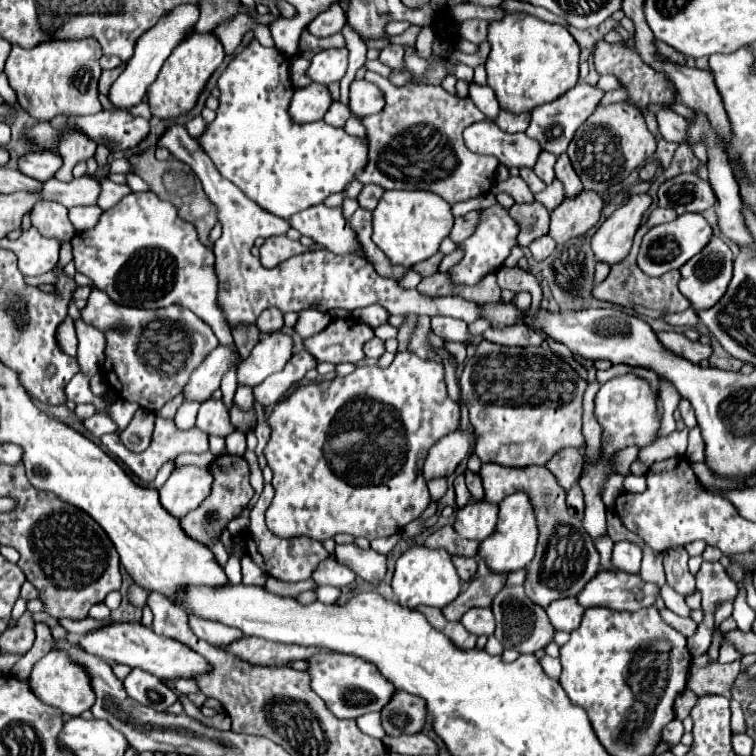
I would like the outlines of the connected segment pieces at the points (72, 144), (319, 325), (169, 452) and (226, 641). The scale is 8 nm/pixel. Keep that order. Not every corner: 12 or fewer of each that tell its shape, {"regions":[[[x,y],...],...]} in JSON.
{"regions":[[[80,132],[62,134],[58,154],[64,166],[56,180],[70,182],[78,162],[96,152],[96,144]],[[302,310],[296,332],[304,338],[330,324],[328,312]],[[156,418],[152,444],[130,452],[118,434],[102,444],[142,482],[152,482],[178,454],[203,453],[209,436]],[[190,616],[198,638],[226,648],[242,638],[236,628]]]}

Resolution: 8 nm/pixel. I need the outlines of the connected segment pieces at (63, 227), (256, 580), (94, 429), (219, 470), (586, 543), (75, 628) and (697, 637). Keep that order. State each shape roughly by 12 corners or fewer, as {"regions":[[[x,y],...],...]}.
{"regions":[[[38,202],[32,224],[68,242],[76,230],[58,202]],[[244,555],[240,561],[242,583],[265,586],[268,576]],[[94,414],[84,422],[88,432],[100,438],[106,432],[118,432],[108,416]],[[216,456],[210,496],[180,518],[208,548],[254,496],[248,462]],[[482,464],[488,502],[524,490],[538,518],[526,596],[546,608],[600,570],[542,466]],[[60,618],[58,624],[68,638],[80,638],[84,632],[96,630],[102,622],[94,618],[70,620]],[[698,632],[688,638],[690,654],[706,654],[712,632]]]}

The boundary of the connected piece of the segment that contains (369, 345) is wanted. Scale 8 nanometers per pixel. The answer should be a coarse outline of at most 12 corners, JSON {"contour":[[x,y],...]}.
{"contour":[[380,338],[366,342],[364,352],[368,358],[384,354],[384,342]]}

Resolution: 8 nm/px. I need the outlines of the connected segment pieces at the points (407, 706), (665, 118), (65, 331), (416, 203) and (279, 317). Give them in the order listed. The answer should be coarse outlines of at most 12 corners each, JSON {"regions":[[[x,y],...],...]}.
{"regions":[[[396,690],[380,710],[390,736],[416,734],[426,722],[420,696]],[[672,110],[656,112],[664,140],[684,144],[686,122]],[[66,318],[58,328],[58,344],[76,356],[78,338],[74,322]],[[388,190],[372,240],[410,268],[450,234],[450,204],[426,190]],[[268,308],[256,320],[262,334],[282,330],[284,314]]]}

